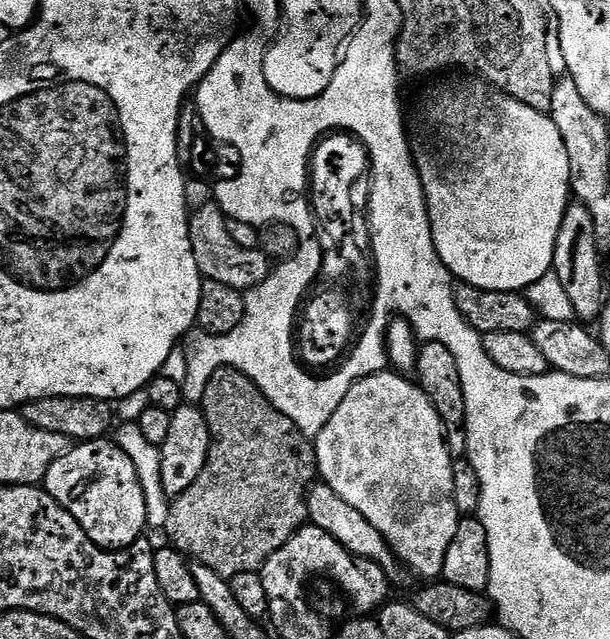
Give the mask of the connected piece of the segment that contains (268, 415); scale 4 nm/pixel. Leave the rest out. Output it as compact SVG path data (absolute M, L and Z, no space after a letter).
M231 368L212 370L212 378L206 384L204 395L198 405L204 411L204 419L210 428L210 436L212 437L212 443L208 449L208 459L198 476L198 480L194 480L194 484L190 484L190 488L186 488L186 492L182 492L171 503L169 519L166 520L164 530L168 534L169 540L172 541L169 543L181 554L191 559L193 563L201 562L199 565L203 569L218 572L218 576L230 580L242 572L259 571L260 567L266 564L266 560L270 560L270 556L274 556L274 552L278 552L278 548L282 548L282 544L286 544L286 540L290 540L290 536L294 536L308 522L308 492L318 478L316 448L285 414L280 414L272 407L268 397L247 376L236 373Z

